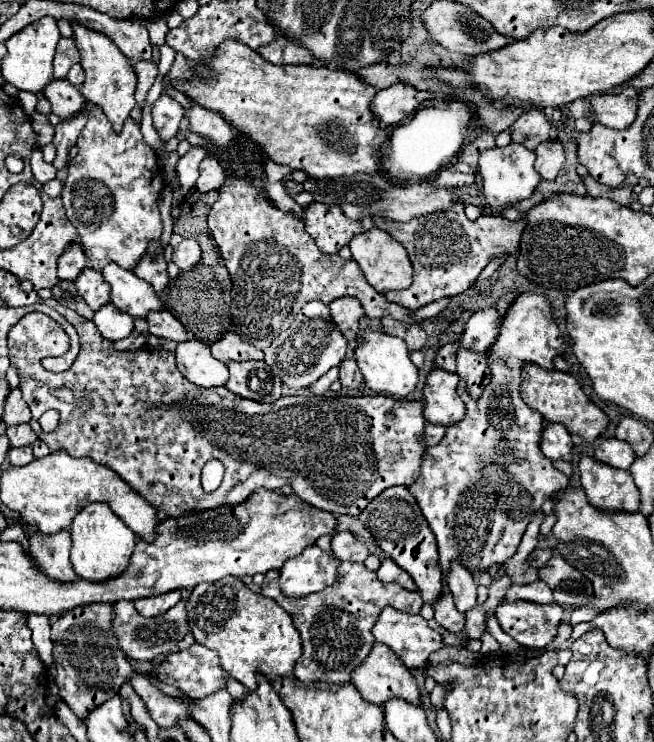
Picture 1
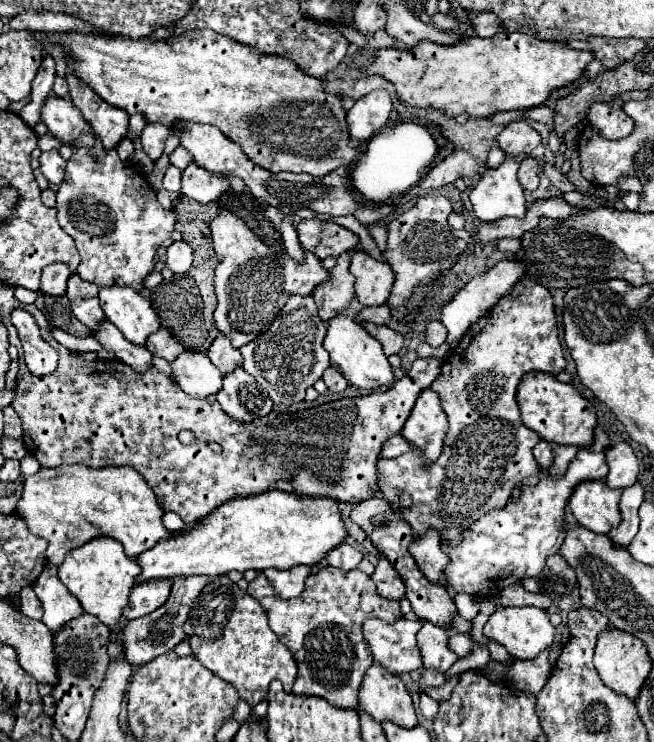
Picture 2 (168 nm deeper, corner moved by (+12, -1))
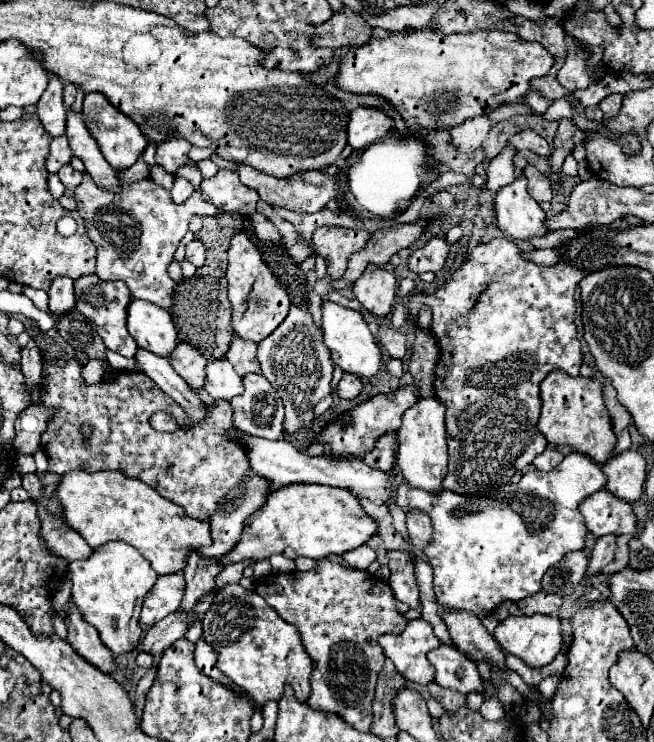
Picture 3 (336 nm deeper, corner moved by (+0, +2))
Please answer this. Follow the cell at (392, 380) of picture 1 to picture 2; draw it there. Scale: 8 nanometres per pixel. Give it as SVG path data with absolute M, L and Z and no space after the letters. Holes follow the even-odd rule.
M336 316L334 320L328 322L324 348L330 352L332 366L336 366L336 370L340 370L342 376L352 386L358 386L364 390L376 390L380 386L390 386L394 382L392 366L382 350L380 342L374 336L370 336L358 322L350 320L346 316Z

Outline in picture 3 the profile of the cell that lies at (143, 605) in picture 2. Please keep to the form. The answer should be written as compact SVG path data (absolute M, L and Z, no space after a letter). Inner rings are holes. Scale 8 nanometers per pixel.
M182 573L174 575L164 575L158 577L150 593L146 595L142 603L142 613L140 613L140 623L144 625L154 625L156 621L164 619L168 613L174 613L180 609L182 597L184 597L184 577Z

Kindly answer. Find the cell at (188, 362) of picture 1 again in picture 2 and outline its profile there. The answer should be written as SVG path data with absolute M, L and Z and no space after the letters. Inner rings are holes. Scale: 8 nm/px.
M182 352L176 360L170 362L174 382L190 396L210 396L220 390L222 374L200 352Z

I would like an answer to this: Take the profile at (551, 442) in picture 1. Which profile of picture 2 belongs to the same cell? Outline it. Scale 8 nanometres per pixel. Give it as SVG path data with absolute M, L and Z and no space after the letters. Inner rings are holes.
M540 440L536 446L534 446L534 458L536 462L540 464L542 470L546 470L552 462L554 462L554 452L552 452L552 446L546 444L546 440Z

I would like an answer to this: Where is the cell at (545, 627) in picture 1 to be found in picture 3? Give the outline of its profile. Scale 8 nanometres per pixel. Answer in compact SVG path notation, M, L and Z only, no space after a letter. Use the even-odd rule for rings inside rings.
M512 615L504 623L500 623L494 631L494 639L500 643L500 647L510 653L520 657L528 667L546 667L548 663L554 661L554 657L560 651L562 645L562 633L560 633L560 619L550 617L550 615Z

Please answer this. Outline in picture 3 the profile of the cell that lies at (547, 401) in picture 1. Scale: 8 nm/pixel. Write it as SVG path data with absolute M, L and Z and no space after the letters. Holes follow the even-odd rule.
M552 371L540 385L540 397L542 415L538 429L550 445L570 445L598 465L604 465L614 455L616 433L602 401L602 383L596 377L570 377L564 371Z

